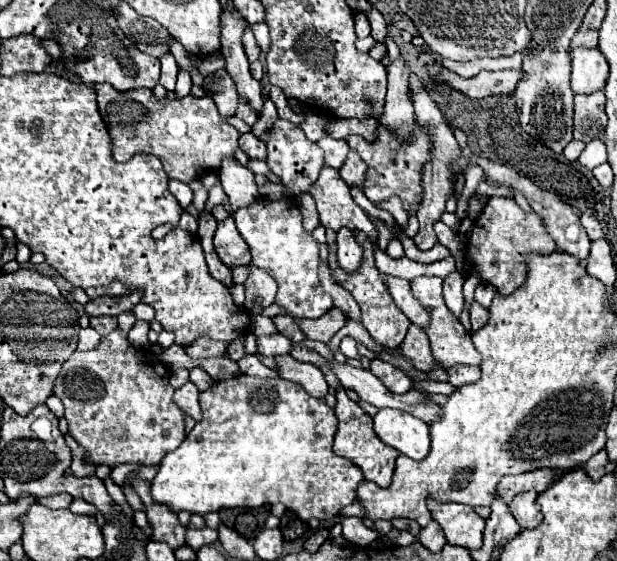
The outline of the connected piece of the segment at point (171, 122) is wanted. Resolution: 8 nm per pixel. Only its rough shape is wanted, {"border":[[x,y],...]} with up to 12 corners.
{"border":[[92,84],[114,160],[190,182],[234,158],[210,98]]}

